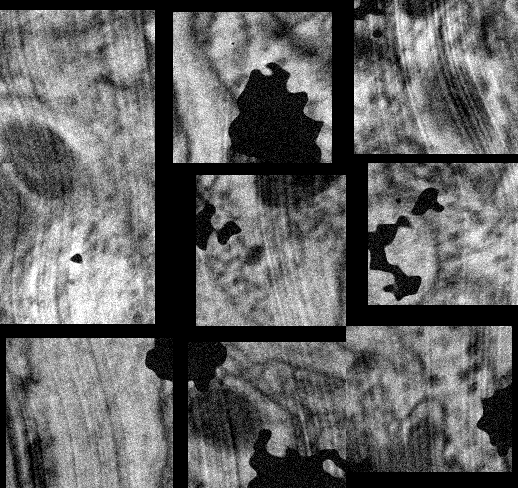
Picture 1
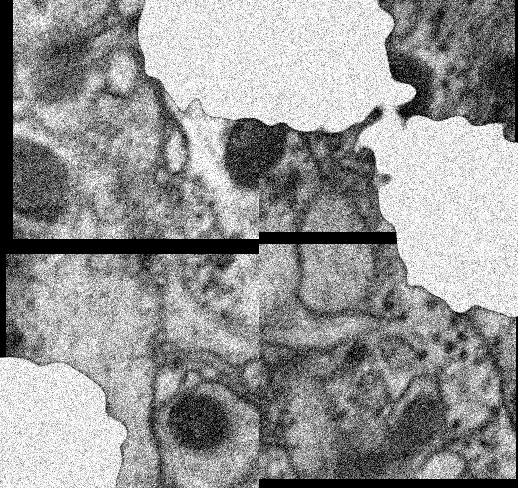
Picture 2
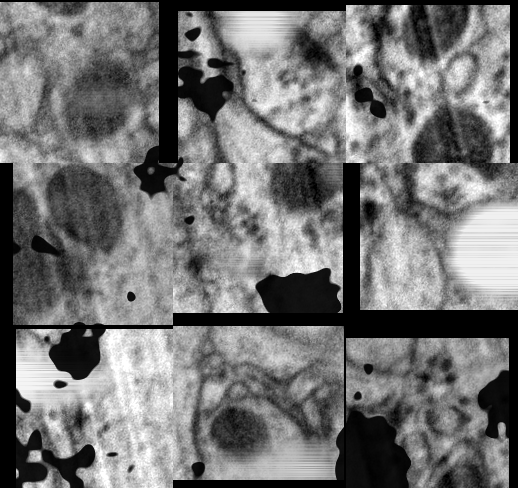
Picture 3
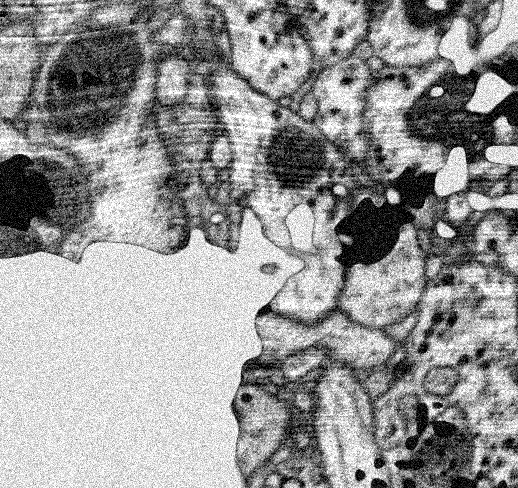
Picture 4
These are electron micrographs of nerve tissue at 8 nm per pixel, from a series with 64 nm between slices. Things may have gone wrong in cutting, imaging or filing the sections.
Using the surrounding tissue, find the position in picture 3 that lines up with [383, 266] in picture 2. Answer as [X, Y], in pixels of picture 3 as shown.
[455, 300]

